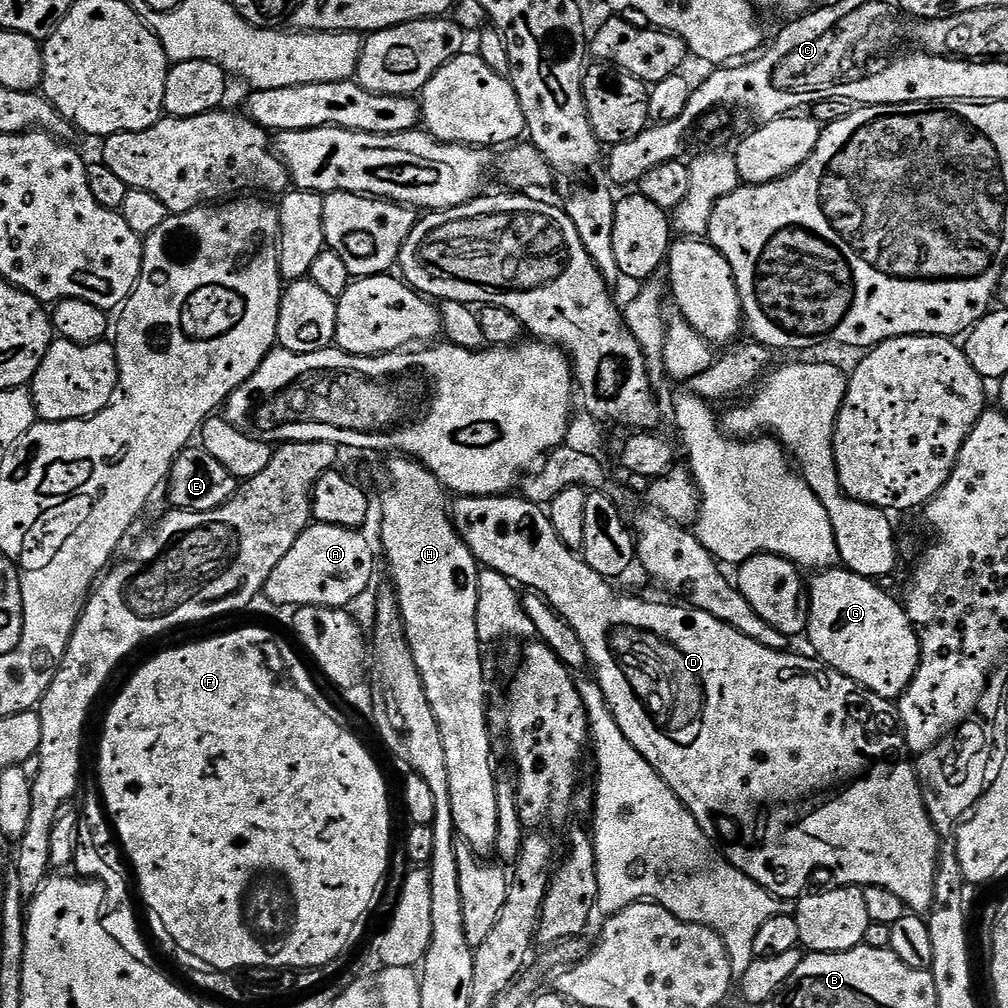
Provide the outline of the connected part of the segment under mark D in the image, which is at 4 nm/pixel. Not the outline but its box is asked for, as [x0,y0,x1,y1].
[450,494,942,914]

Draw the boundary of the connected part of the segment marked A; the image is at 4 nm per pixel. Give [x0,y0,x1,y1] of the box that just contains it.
[263,523,376,609]

